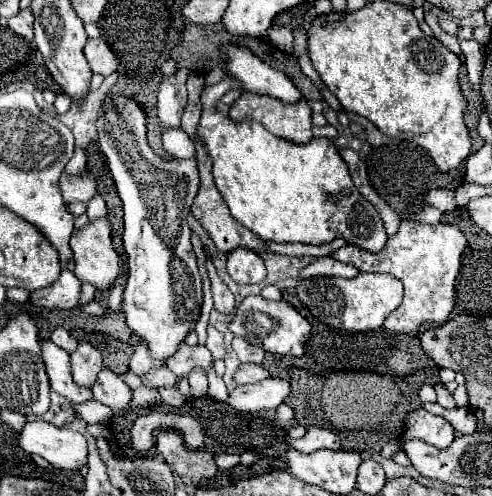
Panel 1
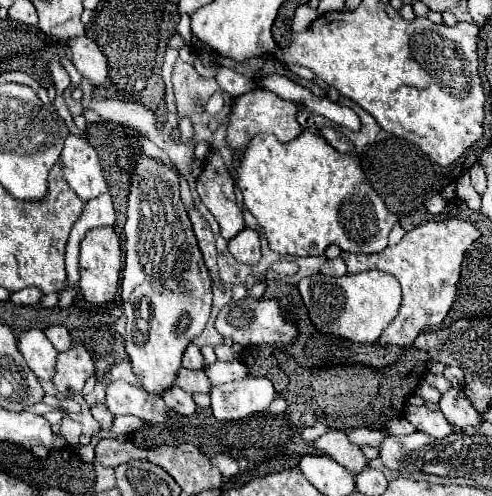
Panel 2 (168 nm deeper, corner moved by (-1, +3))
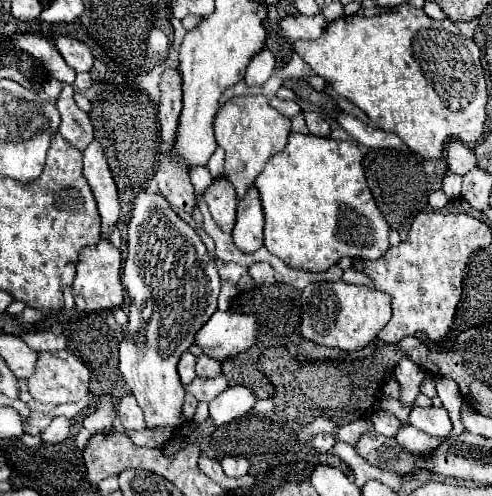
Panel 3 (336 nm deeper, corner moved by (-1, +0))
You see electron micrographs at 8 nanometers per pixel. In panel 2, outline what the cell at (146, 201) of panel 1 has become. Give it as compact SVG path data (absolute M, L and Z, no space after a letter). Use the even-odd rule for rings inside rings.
M145 155L137 157L127 225L121 299L127 317L125 351L139 385L151 395L175 387L185 347L205 329L211 313L211 277L179 197L179 173Z

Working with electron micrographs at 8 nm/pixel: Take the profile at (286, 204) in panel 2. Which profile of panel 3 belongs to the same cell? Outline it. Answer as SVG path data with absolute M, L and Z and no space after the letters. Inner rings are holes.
M291 134L285 150L275 154L253 184L265 212L265 248L291 268L323 272L343 256L377 260L389 248L389 224L377 208L361 166L361 152L353 142Z

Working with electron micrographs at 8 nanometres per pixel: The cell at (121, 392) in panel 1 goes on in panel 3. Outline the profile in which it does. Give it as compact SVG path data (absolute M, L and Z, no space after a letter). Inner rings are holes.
M133 394L123 396L119 400L119 418L121 418L123 428L127 428L127 430L143 430L145 428L143 412Z

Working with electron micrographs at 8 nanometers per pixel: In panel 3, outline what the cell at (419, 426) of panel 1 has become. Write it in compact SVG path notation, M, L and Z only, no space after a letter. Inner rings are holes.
M413 408L411 416L409 416L409 424L423 430L429 436L435 438L443 438L451 432L451 420L445 408Z

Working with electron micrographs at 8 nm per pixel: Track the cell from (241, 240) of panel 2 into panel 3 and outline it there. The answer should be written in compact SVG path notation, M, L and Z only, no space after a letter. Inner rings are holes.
M249 188L245 198L237 204L233 242L245 254L253 254L263 246L263 208L255 188Z

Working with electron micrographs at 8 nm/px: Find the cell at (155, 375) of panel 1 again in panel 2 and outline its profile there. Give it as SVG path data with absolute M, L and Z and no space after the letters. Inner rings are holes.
M181 367L179 377L177 377L177 385L187 393L209 393L211 391L211 381L201 369L189 371L189 369Z

